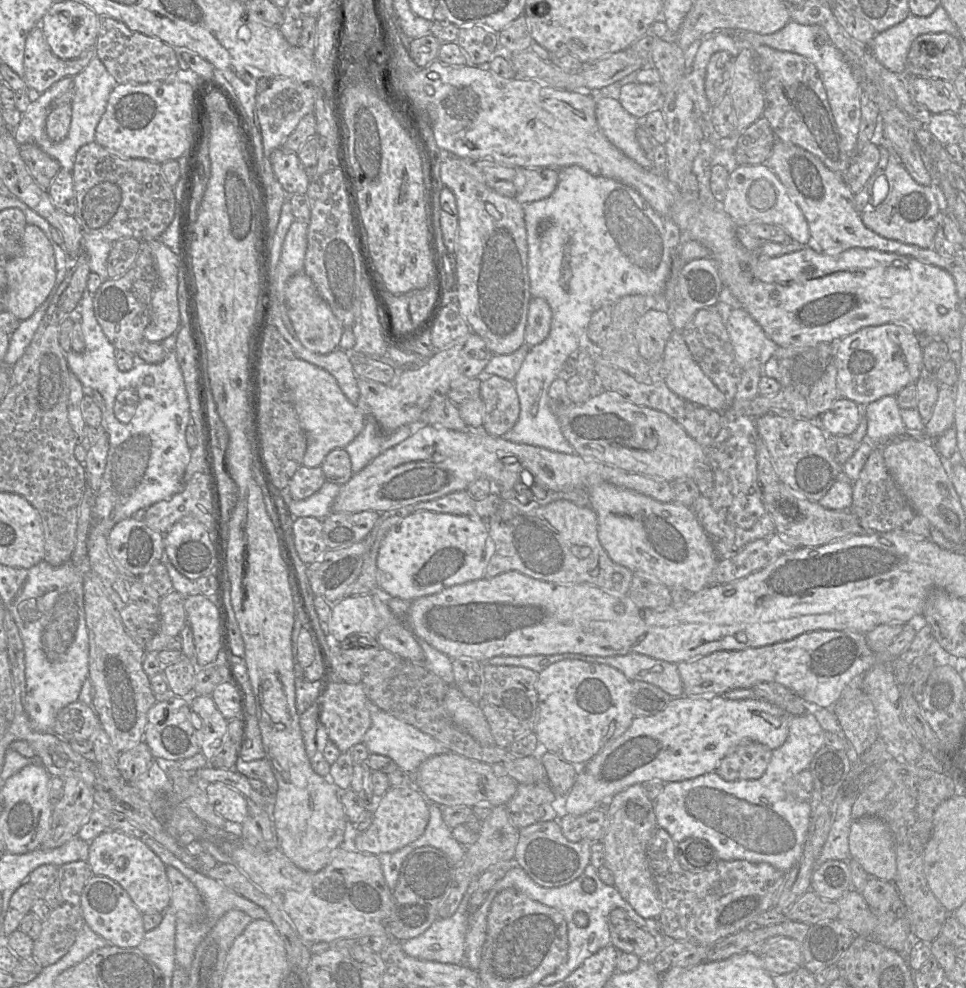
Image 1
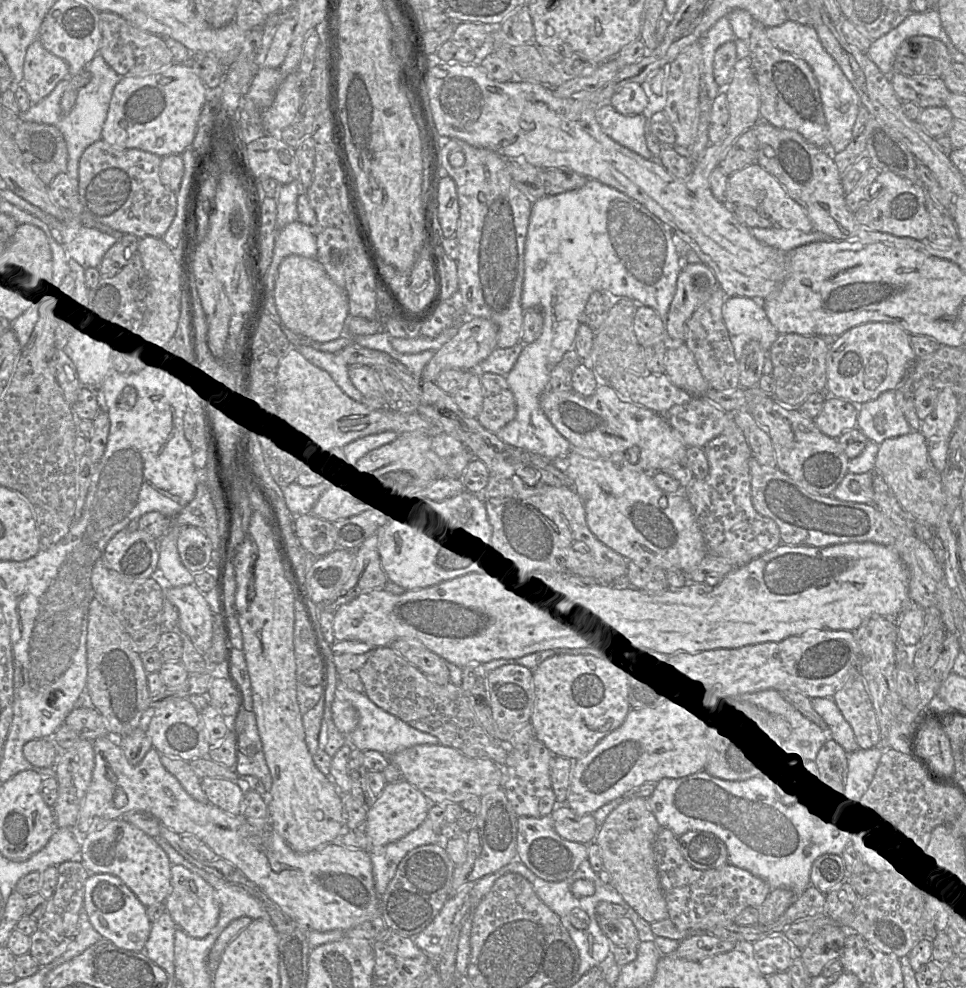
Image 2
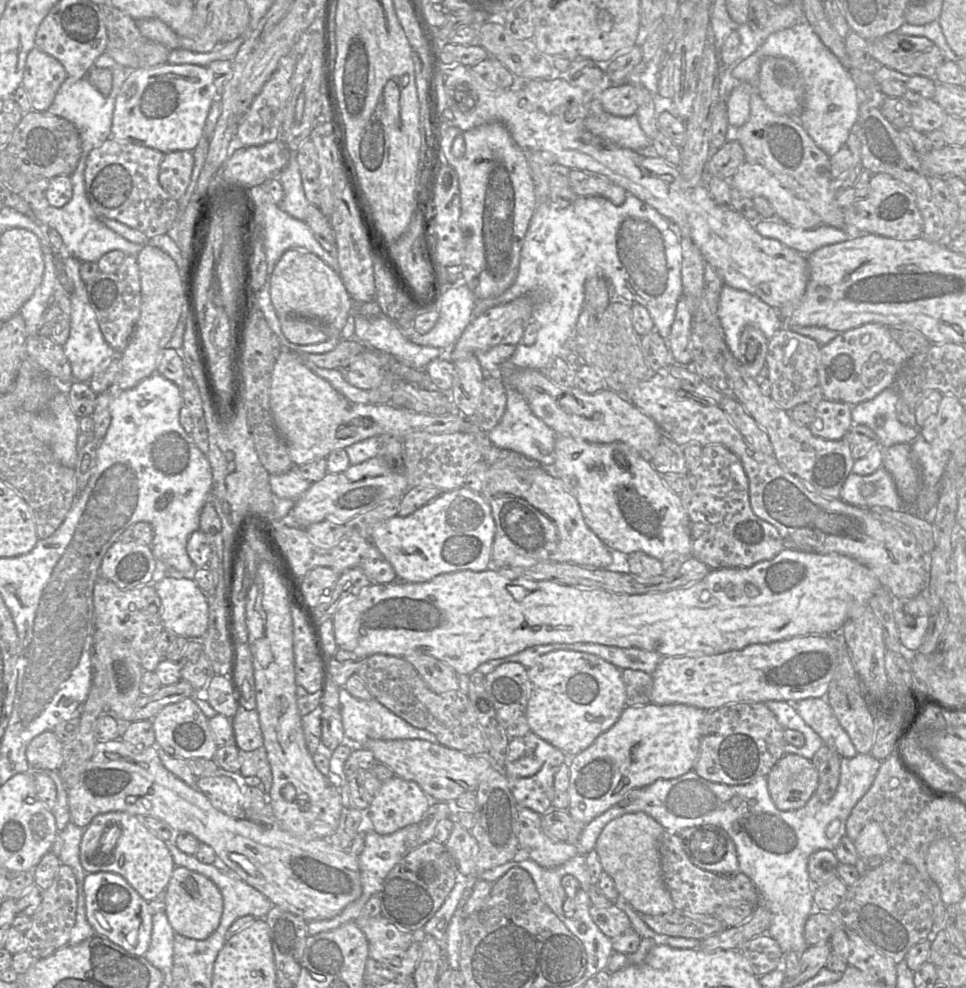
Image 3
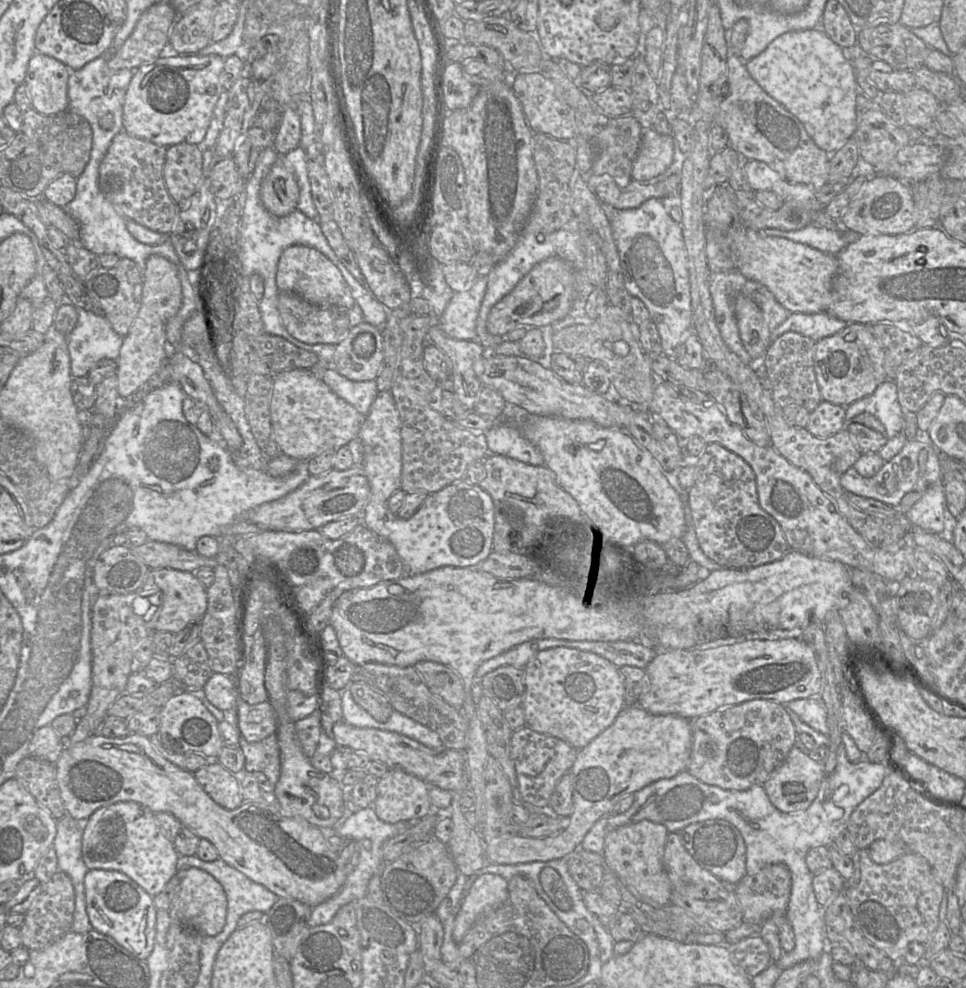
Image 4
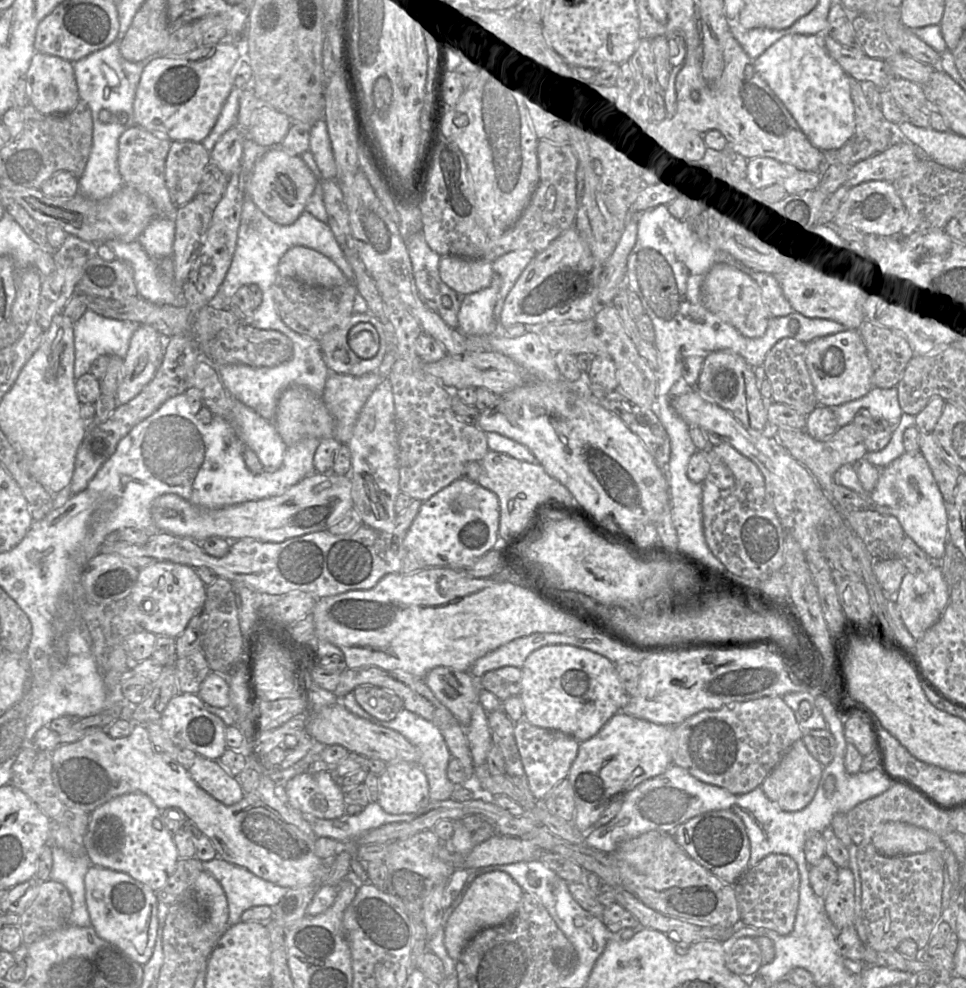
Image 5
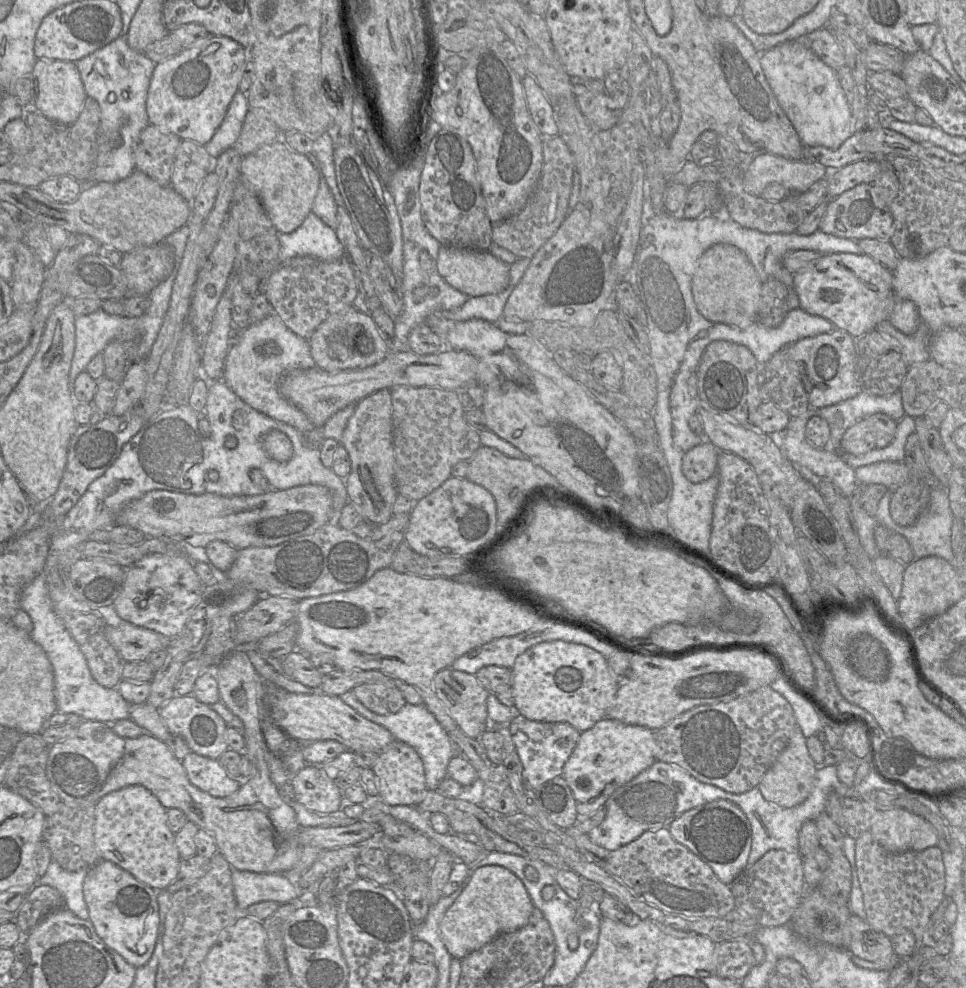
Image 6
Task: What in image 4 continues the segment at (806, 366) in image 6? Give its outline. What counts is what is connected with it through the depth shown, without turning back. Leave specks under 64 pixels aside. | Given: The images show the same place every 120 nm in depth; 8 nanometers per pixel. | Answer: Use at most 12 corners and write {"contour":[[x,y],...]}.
{"contour":[[870,325],[816,342],[822,399],[845,408],[888,380]]}

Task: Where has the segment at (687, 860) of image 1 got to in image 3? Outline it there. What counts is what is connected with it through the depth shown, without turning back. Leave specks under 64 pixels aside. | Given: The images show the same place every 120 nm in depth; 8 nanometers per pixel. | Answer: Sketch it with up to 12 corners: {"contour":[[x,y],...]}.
{"contour":[[710,824],[678,837],[695,866],[739,871],[735,844]]}

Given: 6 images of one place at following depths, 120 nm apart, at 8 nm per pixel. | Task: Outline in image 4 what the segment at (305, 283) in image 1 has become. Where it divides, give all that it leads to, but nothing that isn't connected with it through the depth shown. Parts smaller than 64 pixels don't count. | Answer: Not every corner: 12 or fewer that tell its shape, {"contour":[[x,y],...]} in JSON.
{"contour":[[289,246],[276,285],[317,306],[355,303],[339,269],[318,250]]}

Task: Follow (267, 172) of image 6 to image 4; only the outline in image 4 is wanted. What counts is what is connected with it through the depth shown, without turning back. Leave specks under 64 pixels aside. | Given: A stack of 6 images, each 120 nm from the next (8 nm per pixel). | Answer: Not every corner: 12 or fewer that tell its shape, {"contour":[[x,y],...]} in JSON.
{"contour":[[281,157],[262,180],[263,207],[276,217],[296,209],[299,186]]}

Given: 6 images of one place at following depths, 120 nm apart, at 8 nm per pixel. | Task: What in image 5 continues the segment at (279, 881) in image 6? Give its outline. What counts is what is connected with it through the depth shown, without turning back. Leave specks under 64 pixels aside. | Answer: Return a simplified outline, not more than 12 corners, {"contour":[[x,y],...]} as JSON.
{"contour":[[220,857],[202,861],[225,892],[228,926],[288,890]]}

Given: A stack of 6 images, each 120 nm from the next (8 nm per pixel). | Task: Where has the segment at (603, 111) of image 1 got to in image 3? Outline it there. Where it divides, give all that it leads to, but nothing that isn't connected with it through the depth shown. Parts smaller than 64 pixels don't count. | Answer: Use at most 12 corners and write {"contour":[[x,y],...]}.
{"contour":[[590,112],[584,126],[595,136],[634,151],[652,140],[636,114]]}

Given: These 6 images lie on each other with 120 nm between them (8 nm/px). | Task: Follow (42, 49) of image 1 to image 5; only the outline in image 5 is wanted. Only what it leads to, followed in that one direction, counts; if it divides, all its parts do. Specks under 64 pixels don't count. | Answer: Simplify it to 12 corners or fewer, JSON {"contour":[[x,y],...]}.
{"contour":[[36,52],[25,76],[44,115],[80,102],[74,64]]}

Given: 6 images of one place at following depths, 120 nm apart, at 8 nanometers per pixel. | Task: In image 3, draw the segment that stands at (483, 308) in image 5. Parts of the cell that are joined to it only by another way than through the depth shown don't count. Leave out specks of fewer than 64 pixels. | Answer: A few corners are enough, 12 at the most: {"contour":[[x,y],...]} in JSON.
{"contour":[[466,285],[444,287],[439,318],[425,334],[402,330],[414,344],[448,350],[474,319]]}

